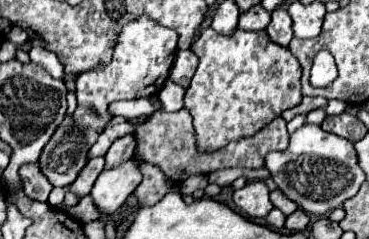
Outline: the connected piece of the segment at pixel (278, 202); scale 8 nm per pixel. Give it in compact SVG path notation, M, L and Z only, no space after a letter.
M275 189L275 191L271 193L271 203L273 203L273 207L277 207L279 211L283 211L283 215L291 215L293 211L297 211L297 205L295 205L291 199L287 199L279 189Z

